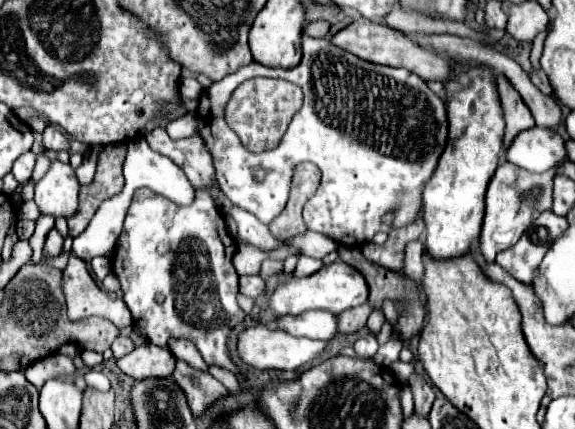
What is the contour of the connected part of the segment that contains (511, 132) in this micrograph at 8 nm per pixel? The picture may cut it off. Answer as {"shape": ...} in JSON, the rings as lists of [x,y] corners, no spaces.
{"shape":[[[497,73],[497,89],[499,89],[499,95],[501,95],[501,105],[503,105],[503,113],[505,113],[505,121],[507,121],[505,147],[509,147],[513,137],[519,131],[533,127],[535,121],[533,121],[529,107],[525,107],[521,95],[517,95],[515,87],[509,83],[509,79],[505,75]]]}

